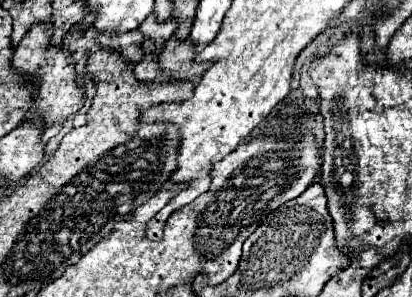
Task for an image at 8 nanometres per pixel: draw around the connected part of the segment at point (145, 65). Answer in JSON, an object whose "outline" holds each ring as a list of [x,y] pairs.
{"outline":[[[146,54],[146,56],[134,66],[134,74],[136,74],[136,78],[142,80],[142,82],[154,82],[154,80],[160,76],[158,56]]]}

